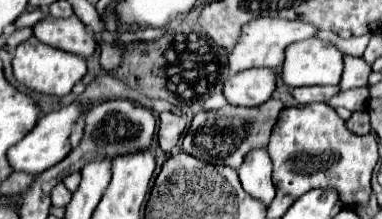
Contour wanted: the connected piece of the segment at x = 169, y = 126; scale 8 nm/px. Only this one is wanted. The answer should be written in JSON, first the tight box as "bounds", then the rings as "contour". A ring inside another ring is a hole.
{"bounds":[157,112,185,154],"contour":[[[161,112],[159,114],[159,130],[157,140],[165,154],[171,154],[171,150],[179,144],[179,138],[185,130],[185,120],[173,112]]]}

